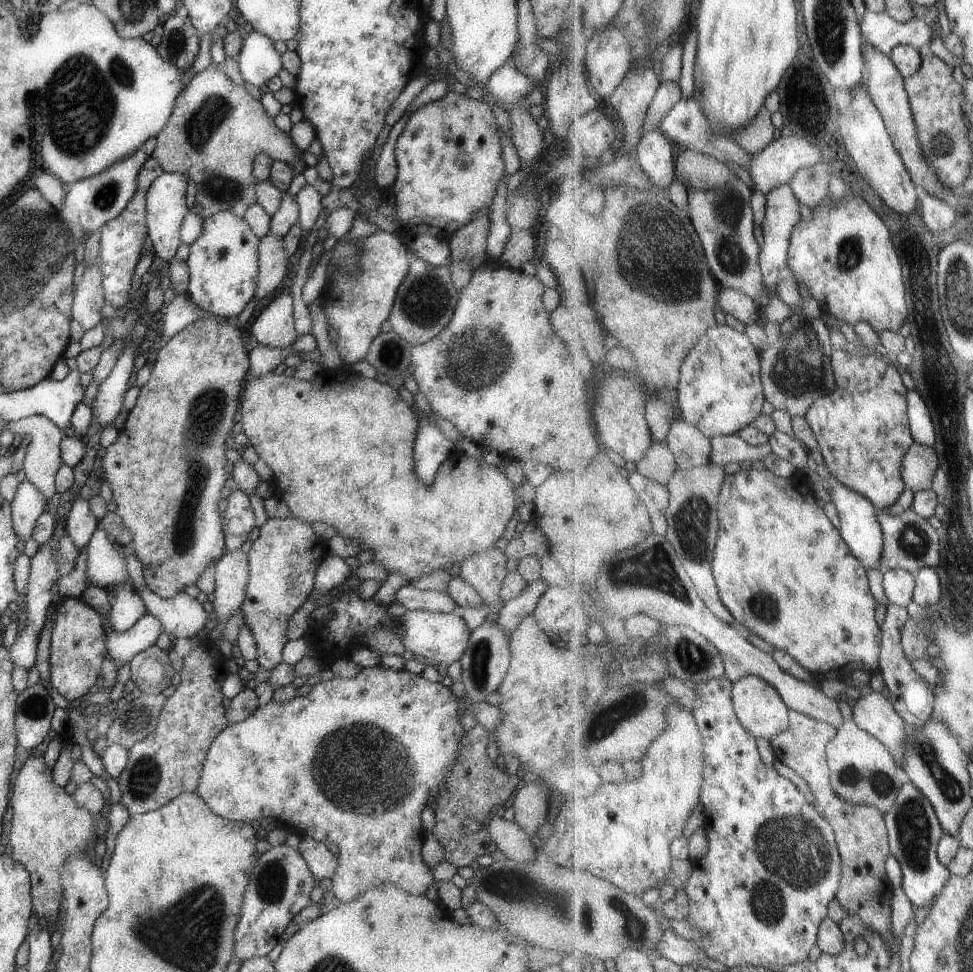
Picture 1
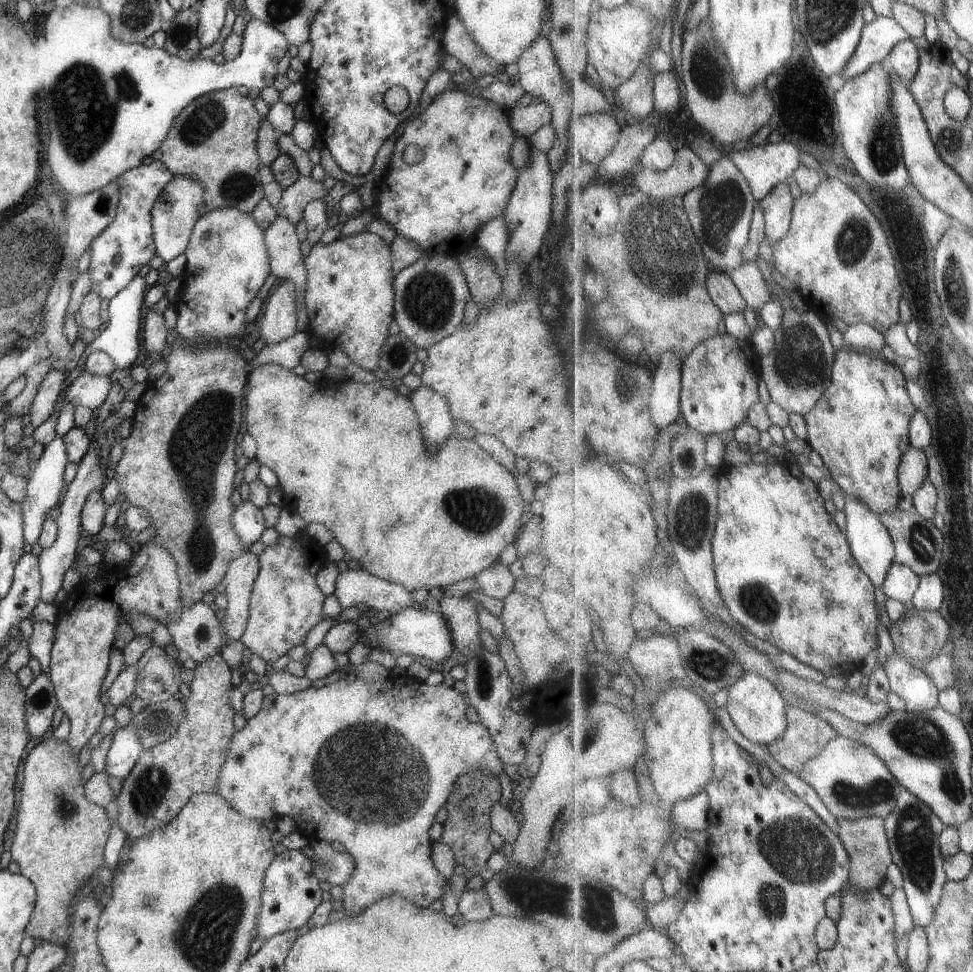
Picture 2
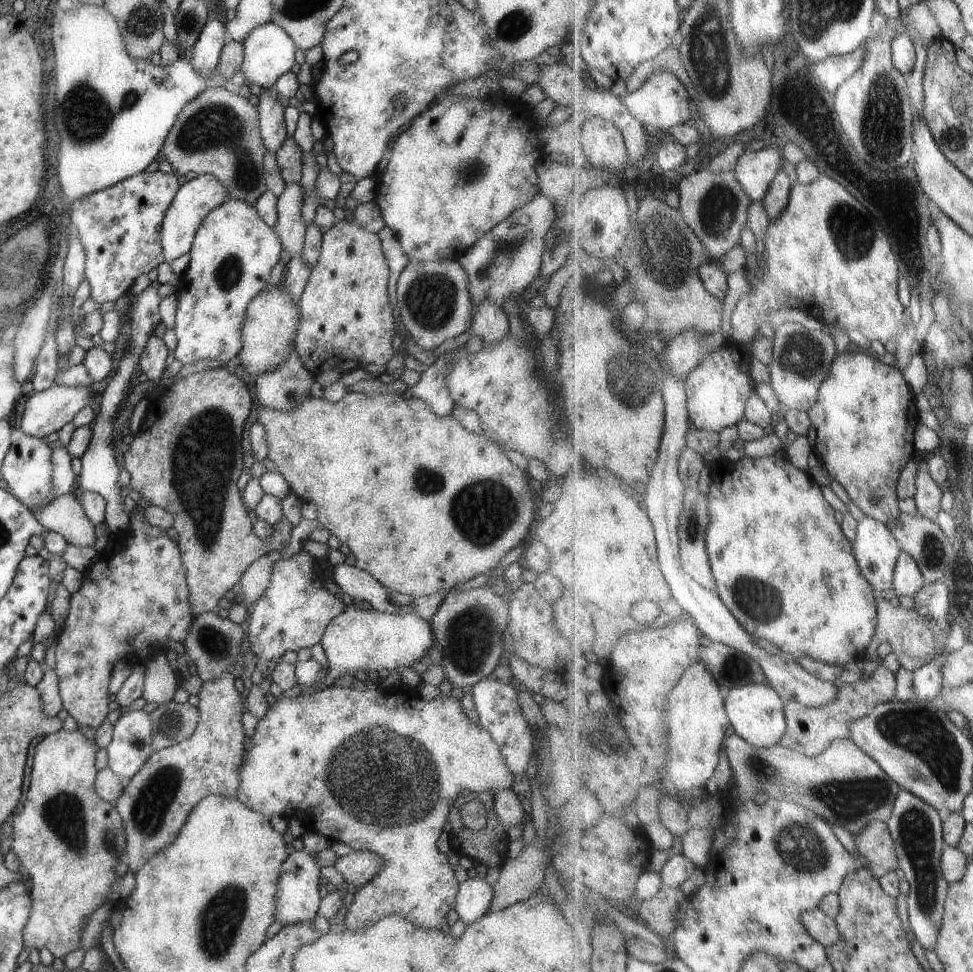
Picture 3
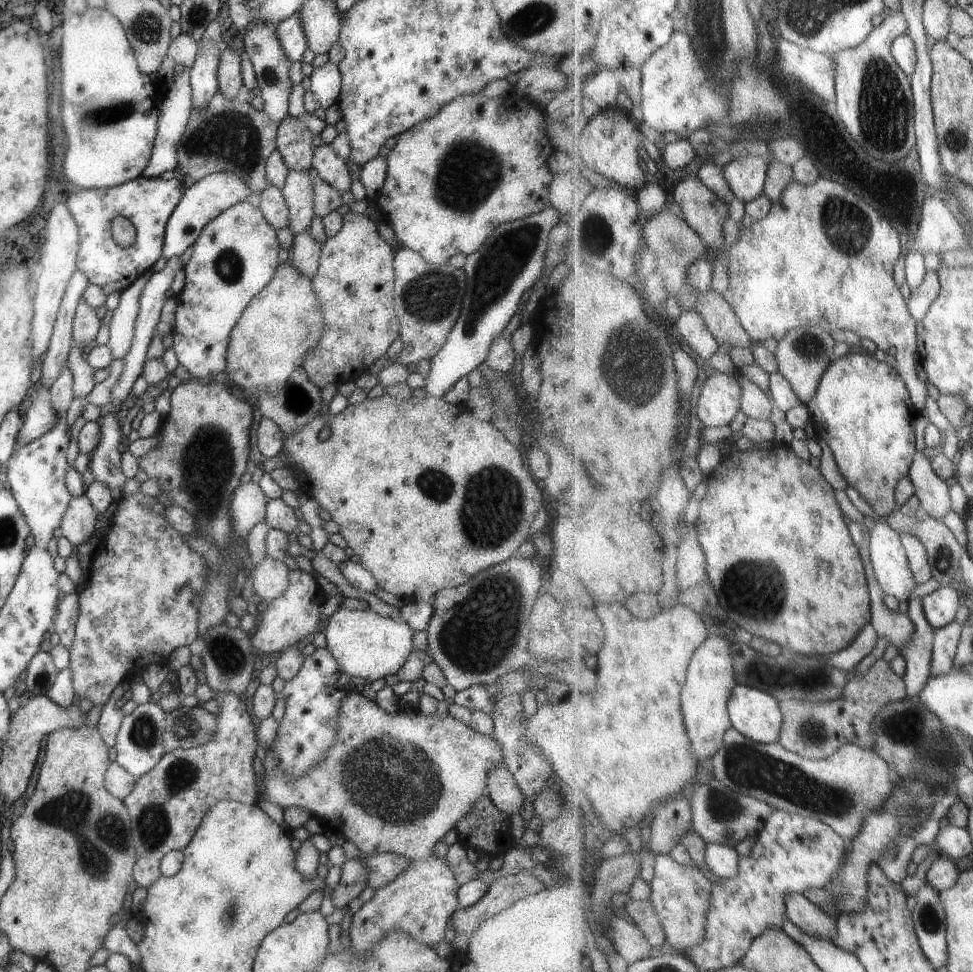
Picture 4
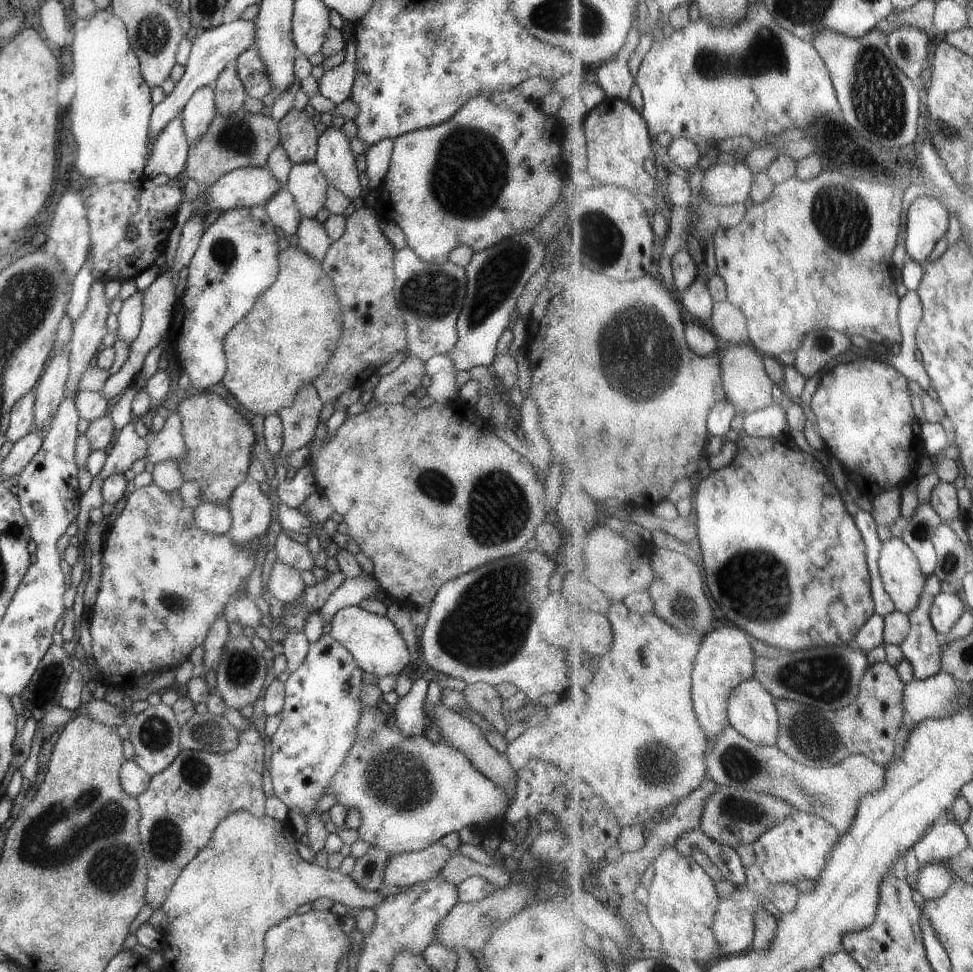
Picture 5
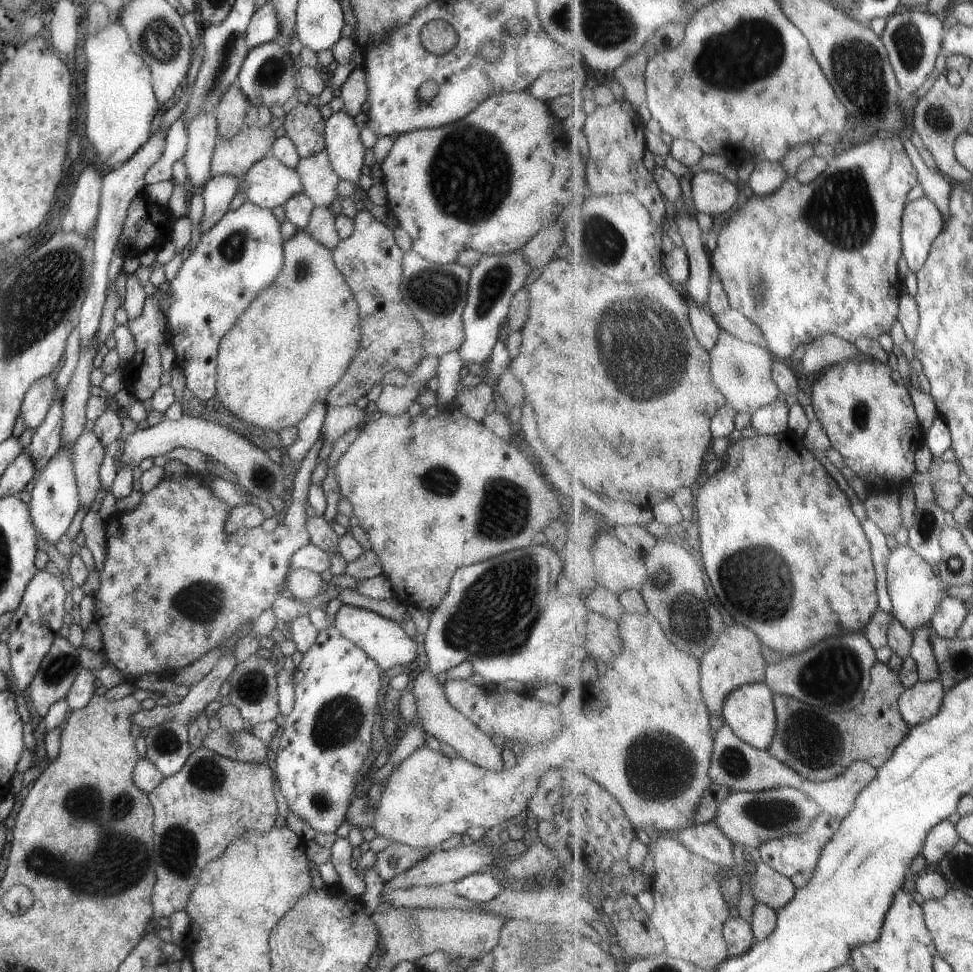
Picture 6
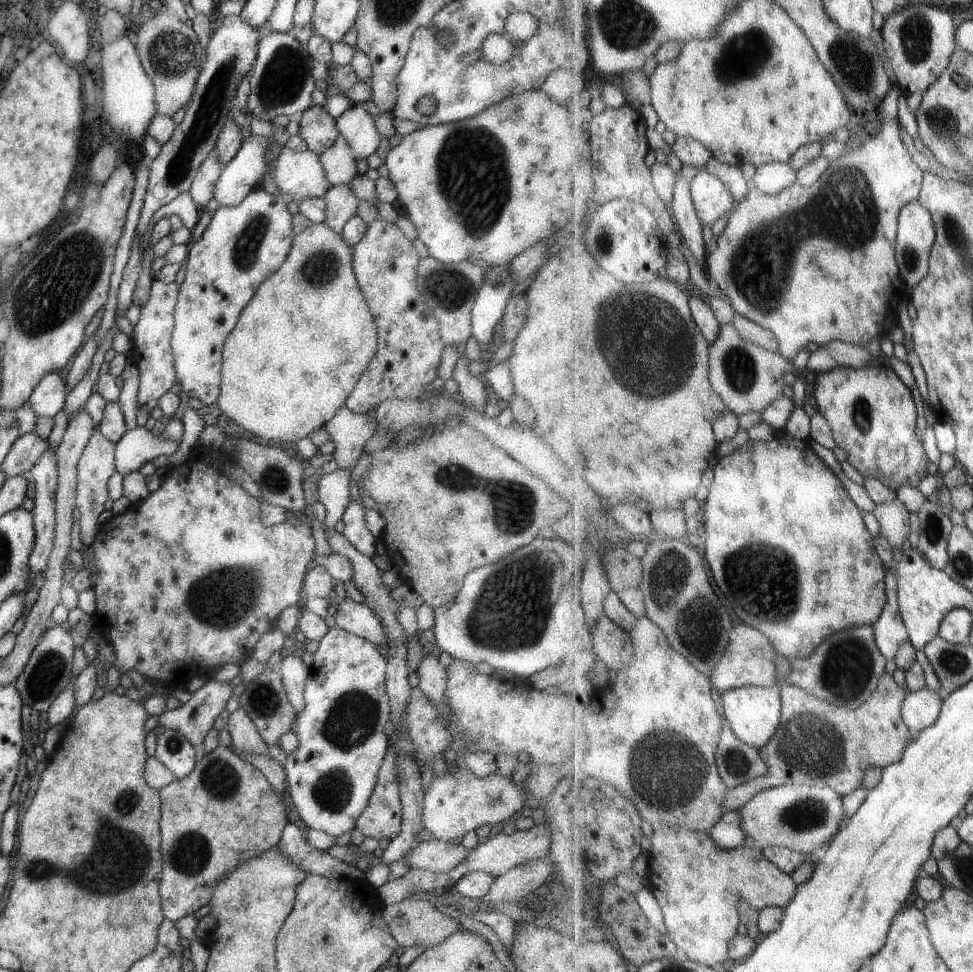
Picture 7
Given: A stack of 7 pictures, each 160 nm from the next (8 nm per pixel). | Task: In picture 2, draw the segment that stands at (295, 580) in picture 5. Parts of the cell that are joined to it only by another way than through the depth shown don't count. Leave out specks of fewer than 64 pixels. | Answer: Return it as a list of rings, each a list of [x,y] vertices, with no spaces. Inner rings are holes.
[[[245,553],[228,562],[221,578],[222,592],[226,596],[225,615],[219,619],[229,641],[239,640],[249,614],[250,592],[260,564],[258,556]]]

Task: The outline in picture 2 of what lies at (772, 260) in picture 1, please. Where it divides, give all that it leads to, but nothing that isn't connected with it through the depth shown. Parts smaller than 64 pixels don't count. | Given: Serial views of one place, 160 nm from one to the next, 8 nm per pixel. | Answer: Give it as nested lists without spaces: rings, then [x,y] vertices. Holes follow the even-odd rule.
[[[788,182],[777,185],[760,202],[766,220],[766,238],[771,246],[779,242],[788,233],[795,203]]]

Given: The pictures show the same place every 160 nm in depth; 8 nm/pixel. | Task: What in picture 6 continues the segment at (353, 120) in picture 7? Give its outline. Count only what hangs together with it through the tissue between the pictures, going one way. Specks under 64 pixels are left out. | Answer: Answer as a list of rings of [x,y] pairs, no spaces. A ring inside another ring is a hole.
[[[345,111],[334,112],[324,120],[323,149],[327,151],[333,172],[340,180],[352,182],[356,186],[357,196],[363,202],[364,210],[368,211],[373,203],[357,185],[366,149],[359,141],[359,131],[352,116]]]

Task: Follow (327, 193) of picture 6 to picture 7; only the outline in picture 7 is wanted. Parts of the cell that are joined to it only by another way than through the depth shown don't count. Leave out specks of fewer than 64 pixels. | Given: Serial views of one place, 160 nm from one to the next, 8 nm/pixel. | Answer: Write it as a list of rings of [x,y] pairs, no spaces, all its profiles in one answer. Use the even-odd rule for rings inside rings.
[[[338,134],[333,144],[318,155],[326,181],[333,185],[349,183],[357,174],[354,154],[342,134]]]

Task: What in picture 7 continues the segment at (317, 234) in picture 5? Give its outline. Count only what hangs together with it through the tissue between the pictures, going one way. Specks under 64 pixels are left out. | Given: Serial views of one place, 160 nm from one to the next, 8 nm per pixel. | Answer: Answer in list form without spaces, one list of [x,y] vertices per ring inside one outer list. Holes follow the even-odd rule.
[[[348,184],[330,186],[321,197],[326,206],[323,224],[336,233],[340,233],[344,224],[356,214],[359,202]]]

